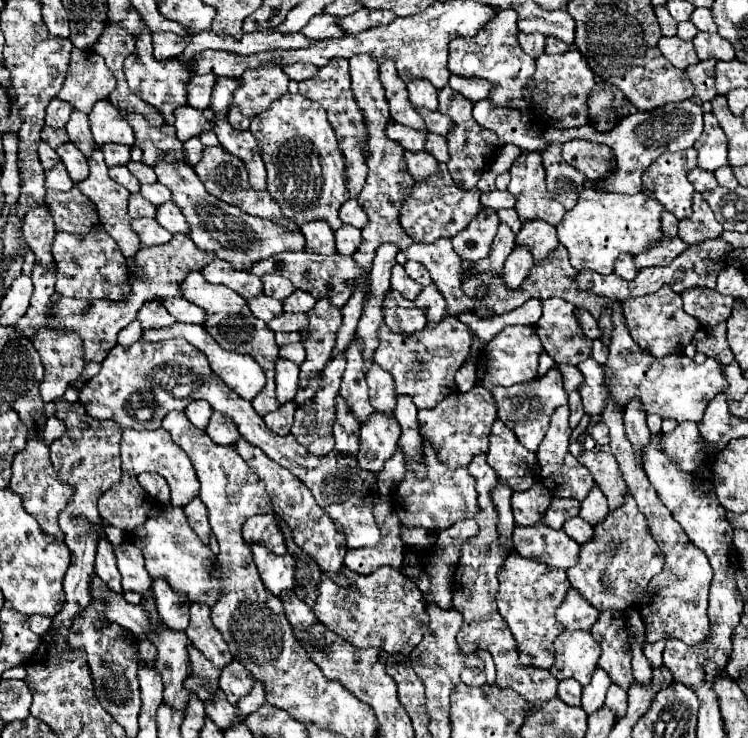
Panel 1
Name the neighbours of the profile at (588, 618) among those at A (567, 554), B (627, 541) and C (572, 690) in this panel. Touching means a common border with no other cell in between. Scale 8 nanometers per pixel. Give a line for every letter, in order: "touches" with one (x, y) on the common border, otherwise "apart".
A: apart
B: touches (584, 599)
C: apart

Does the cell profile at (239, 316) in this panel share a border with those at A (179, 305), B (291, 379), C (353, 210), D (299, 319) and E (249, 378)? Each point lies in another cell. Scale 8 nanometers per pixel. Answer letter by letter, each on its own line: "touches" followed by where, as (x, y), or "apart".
A: touches (198, 306)
B: touches (275, 381)
C: apart
D: touches (270, 328)
E: touches (239, 353)

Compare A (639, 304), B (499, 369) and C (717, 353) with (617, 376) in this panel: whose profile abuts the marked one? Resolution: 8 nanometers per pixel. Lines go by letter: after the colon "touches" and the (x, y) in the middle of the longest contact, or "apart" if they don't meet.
A: touches (638, 344)
B: apart
C: touches (714, 360)

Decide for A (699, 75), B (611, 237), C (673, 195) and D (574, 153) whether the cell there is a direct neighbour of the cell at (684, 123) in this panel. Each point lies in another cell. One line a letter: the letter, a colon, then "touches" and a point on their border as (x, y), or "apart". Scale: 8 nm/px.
A: touches (695, 102)
B: touches (619, 193)
C: touches (656, 159)
D: touches (612, 152)

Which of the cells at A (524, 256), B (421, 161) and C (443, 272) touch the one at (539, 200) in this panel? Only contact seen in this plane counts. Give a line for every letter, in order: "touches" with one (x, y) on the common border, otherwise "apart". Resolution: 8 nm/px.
A: apart
B: apart
C: apart

